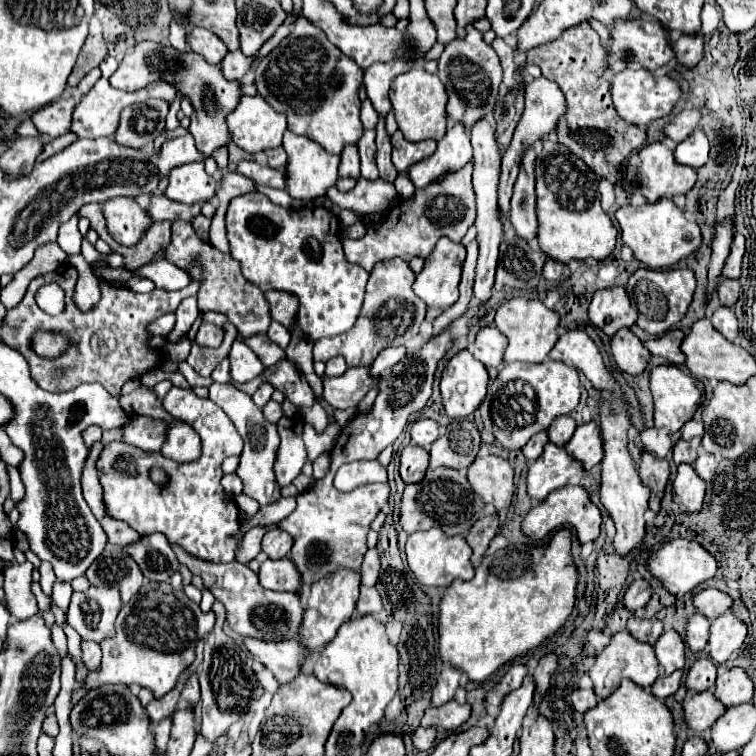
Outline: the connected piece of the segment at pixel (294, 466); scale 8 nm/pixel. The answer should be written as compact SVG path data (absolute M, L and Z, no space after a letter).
M283 416L277 422L279 436L281 436L281 446L277 450L277 460L275 460L275 476L279 486L289 486L299 474L301 468L307 464L307 454L305 454L305 444L303 444L303 424L295 422L293 418Z

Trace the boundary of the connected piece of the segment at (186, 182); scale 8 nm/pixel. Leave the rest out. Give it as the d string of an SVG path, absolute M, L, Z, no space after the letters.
M203 162L177 166L169 172L169 186L165 196L183 204L203 204L215 196L215 178L203 170Z

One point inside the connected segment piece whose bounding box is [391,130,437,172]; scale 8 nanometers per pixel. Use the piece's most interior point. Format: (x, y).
(405, 154)

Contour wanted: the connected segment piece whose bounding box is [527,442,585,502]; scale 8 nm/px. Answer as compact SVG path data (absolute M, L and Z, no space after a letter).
M551 442L545 446L543 454L529 464L527 470L527 494L531 500L541 502L547 498L551 490L563 488L571 478L583 476L581 464L573 460L561 446L553 446Z

